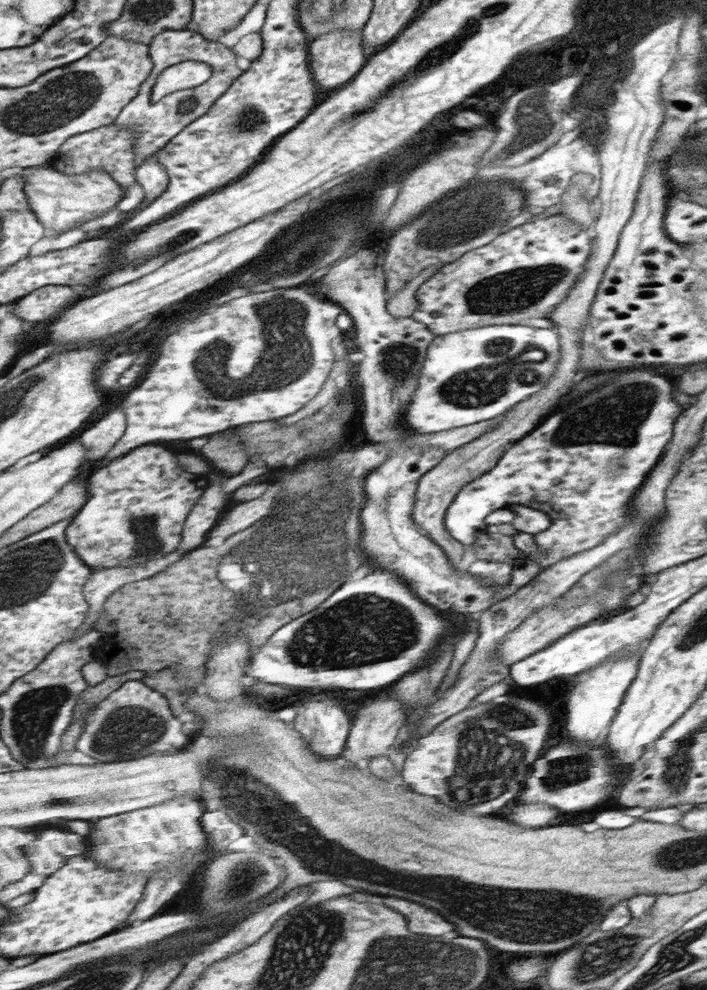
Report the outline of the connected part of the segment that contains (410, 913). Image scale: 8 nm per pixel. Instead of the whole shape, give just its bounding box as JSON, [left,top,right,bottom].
[384,898,454,936]

